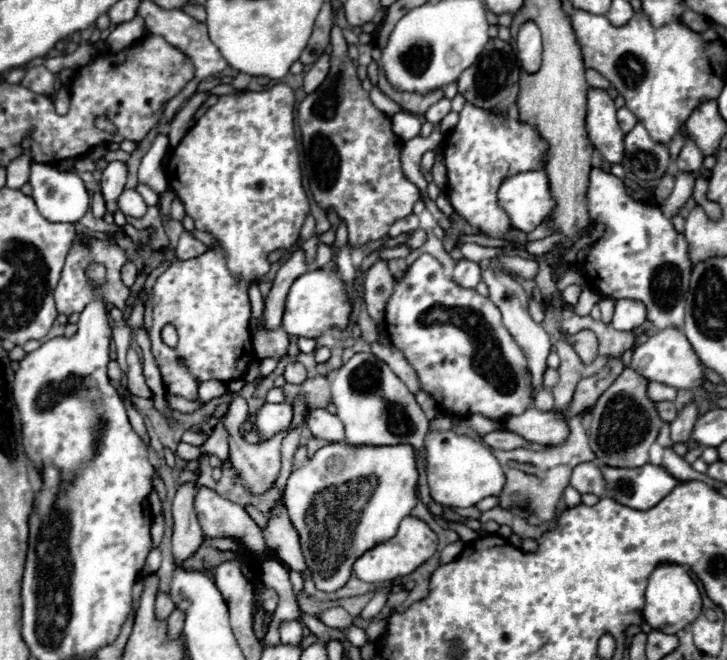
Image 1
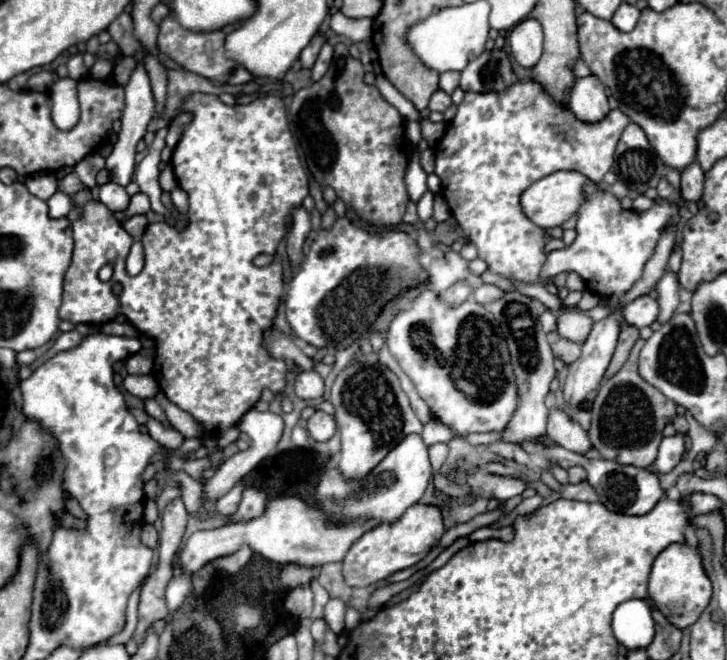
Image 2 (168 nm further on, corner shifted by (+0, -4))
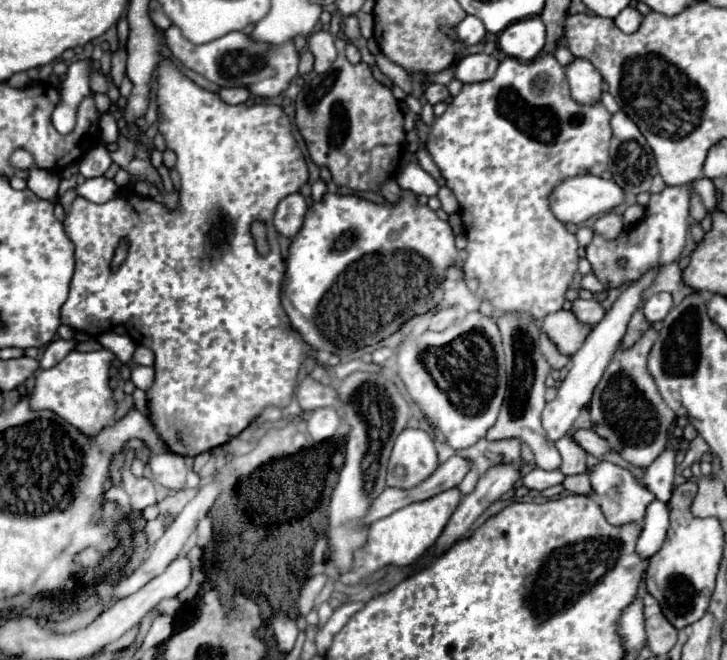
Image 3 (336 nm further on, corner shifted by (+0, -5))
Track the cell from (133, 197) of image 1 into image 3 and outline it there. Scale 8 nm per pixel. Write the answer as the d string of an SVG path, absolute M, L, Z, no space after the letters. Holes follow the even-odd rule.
M94 177L94 179L86 179L82 185L76 187L76 193L82 195L84 199L92 201L92 203L106 203L112 201L114 197L118 197L118 185L112 179L106 177Z

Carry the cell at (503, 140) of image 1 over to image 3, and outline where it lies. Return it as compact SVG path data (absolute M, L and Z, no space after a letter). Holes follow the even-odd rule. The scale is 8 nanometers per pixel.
M544 55L528 65L506 57L492 79L464 85L446 113L436 117L432 129L416 117L420 141L424 141L446 185L460 203L460 215L464 215L462 221L468 239L464 273L480 281L476 295L494 305L496 317L500 313L522 311L534 319L544 319L562 309L564 293L578 269L578 241L552 217L548 193L566 177L584 173L602 175L606 171L612 139L610 119L612 113L602 103L578 105L572 101L564 67L554 55Z

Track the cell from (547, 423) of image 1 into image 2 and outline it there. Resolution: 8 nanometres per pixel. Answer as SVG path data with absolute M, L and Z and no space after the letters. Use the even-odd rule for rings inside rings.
M562 410L550 412L546 436L556 440L566 450L572 450L578 454L586 454L592 448L592 442L588 440L588 432Z

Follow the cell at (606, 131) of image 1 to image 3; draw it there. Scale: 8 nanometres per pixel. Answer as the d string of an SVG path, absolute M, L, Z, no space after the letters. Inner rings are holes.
M574 59L566 67L566 79L570 83L570 95L580 105L596 105L602 97L602 77L590 61Z

